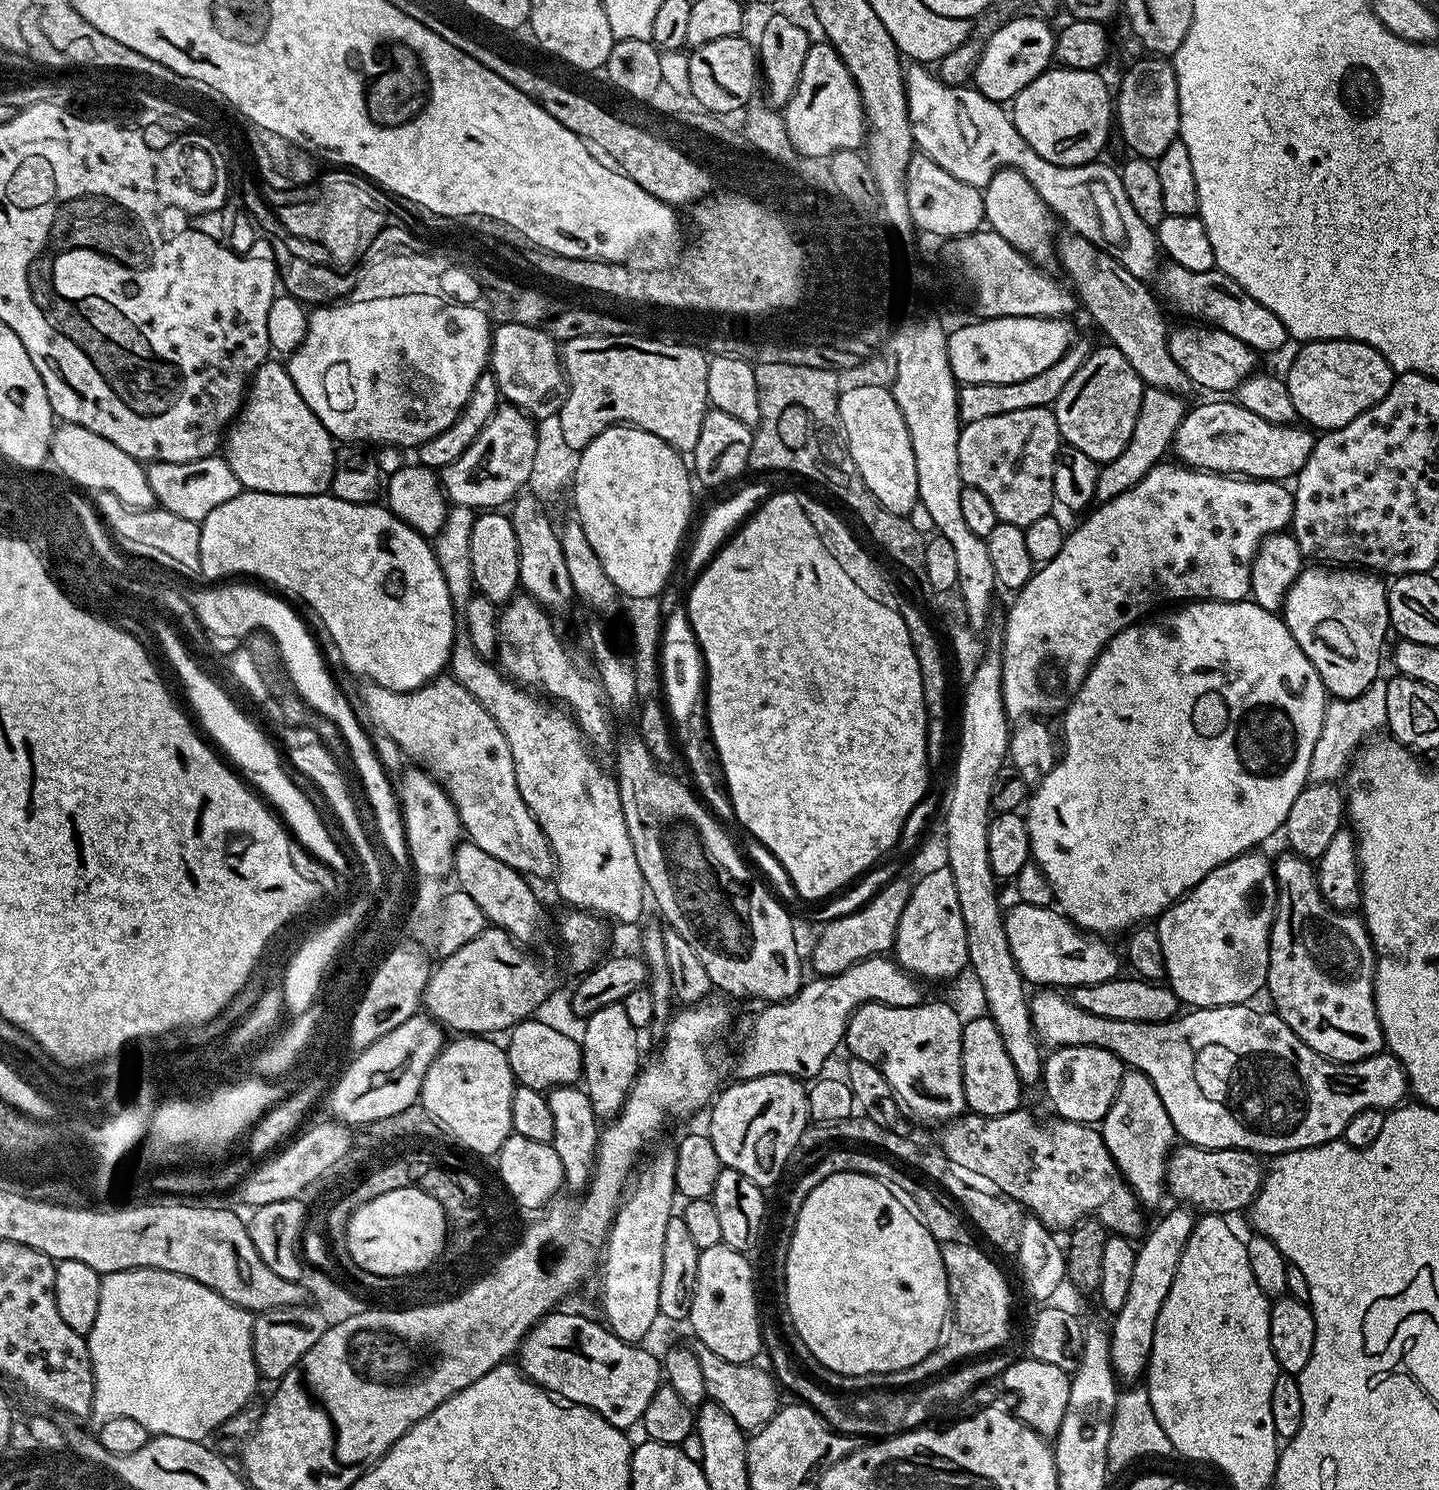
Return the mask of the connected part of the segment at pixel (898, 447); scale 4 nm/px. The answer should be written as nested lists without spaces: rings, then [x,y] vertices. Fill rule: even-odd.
[[[863,386],[852,390],[841,391],[838,402],[840,421],[844,427],[844,437],[848,439],[848,449],[854,458],[854,466],[858,466],[858,474],[862,474],[862,482],[890,510],[899,516],[907,516],[913,506],[918,503],[918,470],[914,466],[914,446],[910,442],[910,434],[906,430],[906,422],[902,418],[902,410],[892,397],[891,387]]]

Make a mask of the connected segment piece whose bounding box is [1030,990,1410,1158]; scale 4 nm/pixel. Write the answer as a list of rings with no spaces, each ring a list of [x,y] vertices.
[[[1060,990],[1037,992],[1040,993],[1037,996],[1035,993],[1030,1003],[1032,1029],[1041,1045],[1049,1049],[1094,1046],[1110,1050],[1129,1069],[1146,1074],[1150,1082],[1154,1082],[1154,1090],[1158,1090],[1158,1098],[1162,1098],[1162,1106],[1166,1106],[1166,1114],[1170,1114],[1177,1137],[1199,1148],[1241,1148],[1257,1154],[1269,1152],[1272,1158],[1281,1152],[1313,1148],[1341,1139],[1346,1122],[1350,1122],[1354,1114],[1371,1108],[1391,1110],[1410,1092],[1408,1076],[1396,1056],[1381,1054],[1357,1064],[1337,1064],[1310,1050],[1310,1046],[1306,1046],[1272,1010],[1259,1012],[1248,1004],[1192,1008],[1179,1018],[1147,1024],[1090,1014]]]

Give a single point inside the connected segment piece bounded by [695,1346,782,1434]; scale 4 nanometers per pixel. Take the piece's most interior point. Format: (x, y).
(749, 1395)

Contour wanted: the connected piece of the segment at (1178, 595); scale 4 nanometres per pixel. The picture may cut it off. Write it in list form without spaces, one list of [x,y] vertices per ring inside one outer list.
[[[1161,462],[1156,464],[1132,489],[1110,501],[1099,505],[1097,512],[1089,511],[1084,521],[1064,537],[1062,550],[1050,562],[1039,565],[1030,579],[1018,589],[1008,608],[1008,618],[1002,631],[1002,690],[1004,709],[1012,718],[1048,718],[1051,712],[1067,709],[1076,697],[1076,691],[1084,684],[1086,674],[1092,669],[1092,663],[1100,656],[1100,651],[1112,641],[1124,628],[1137,623],[1151,608],[1164,604],[1167,600],[1176,602],[1199,602],[1201,600],[1243,600],[1249,595],[1250,566],[1262,538],[1275,532],[1283,532],[1292,522],[1292,492],[1283,483],[1275,480],[1249,480],[1242,476],[1225,476],[1223,472],[1202,472],[1179,462]]]

